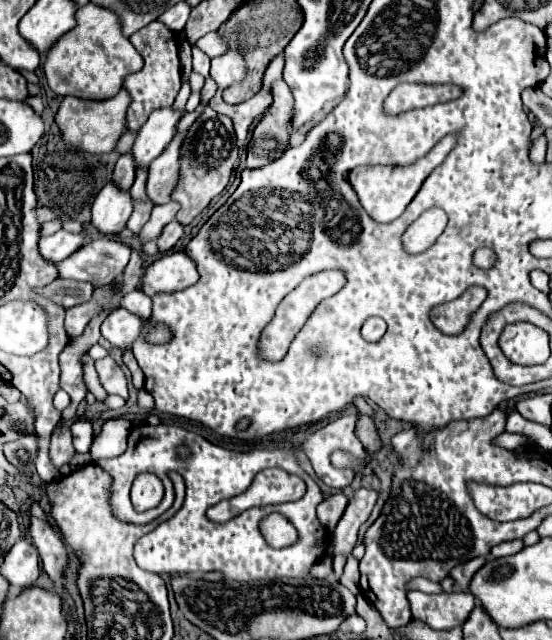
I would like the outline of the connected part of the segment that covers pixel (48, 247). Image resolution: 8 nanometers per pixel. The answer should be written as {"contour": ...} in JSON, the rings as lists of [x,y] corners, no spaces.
{"contour":[[[61,229],[55,235],[49,235],[49,237],[41,239],[39,241],[39,251],[45,259],[51,259],[51,261],[59,263],[59,261],[71,257],[75,251],[79,251],[87,243],[89,243],[89,239],[87,239],[85,231],[69,233],[65,229]]]}

